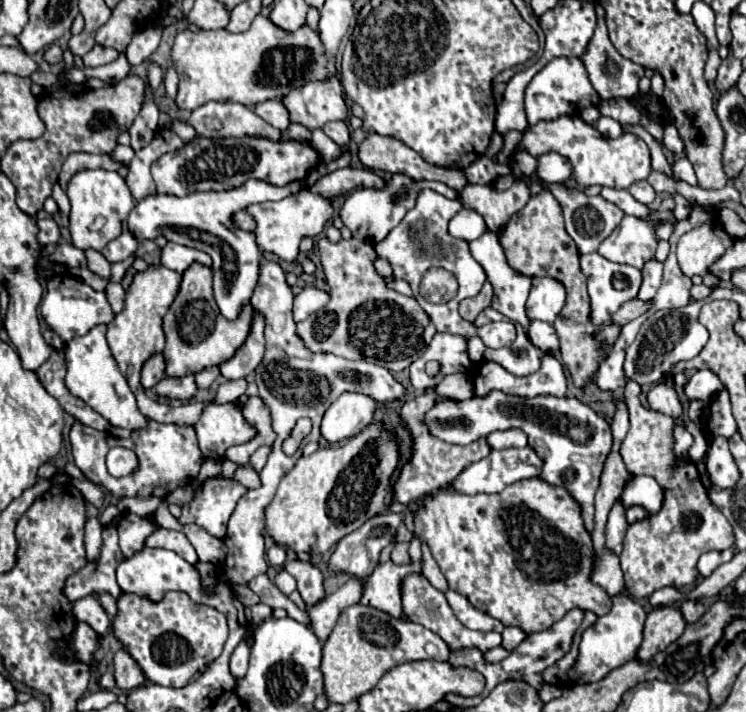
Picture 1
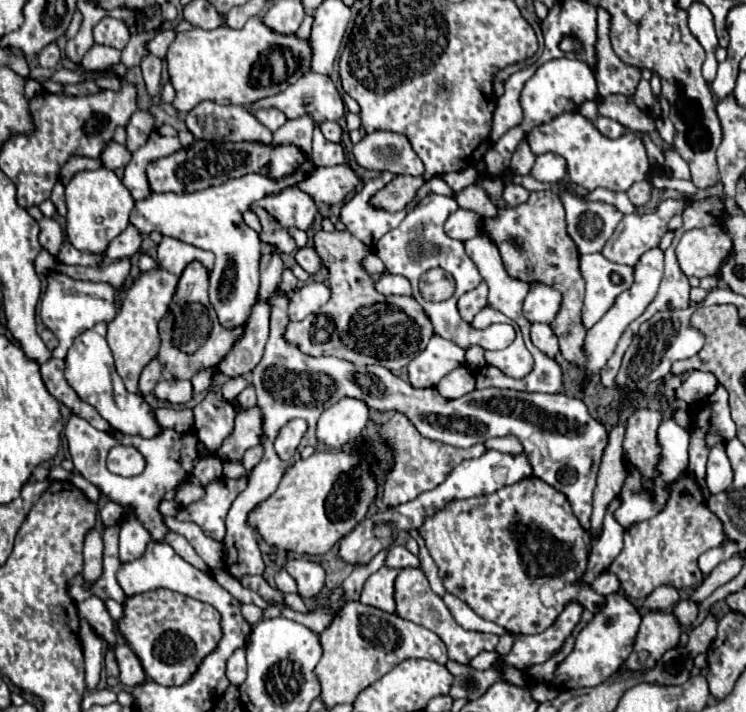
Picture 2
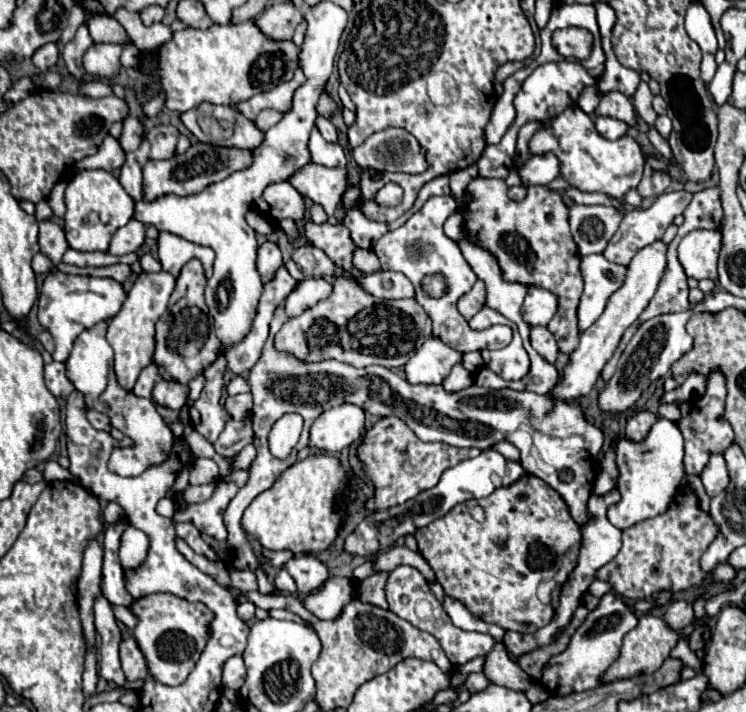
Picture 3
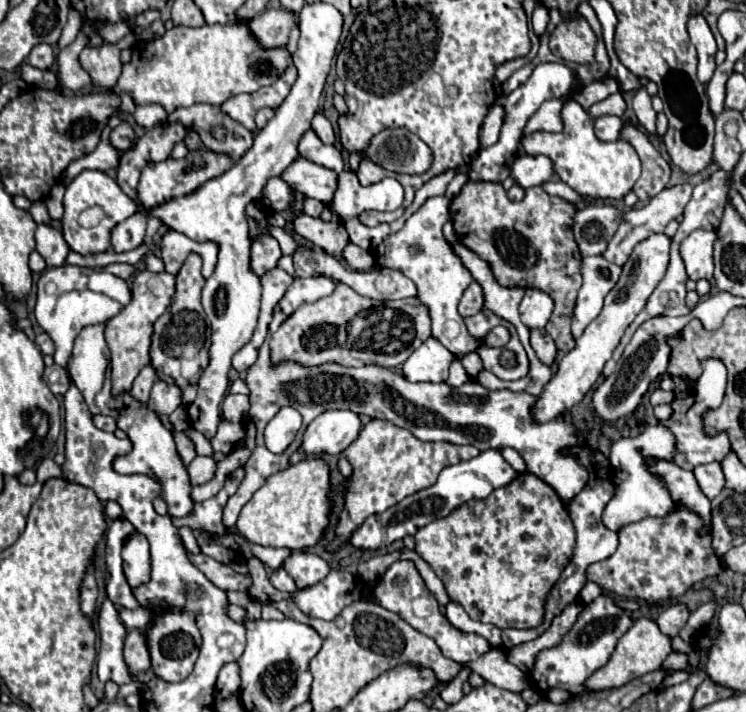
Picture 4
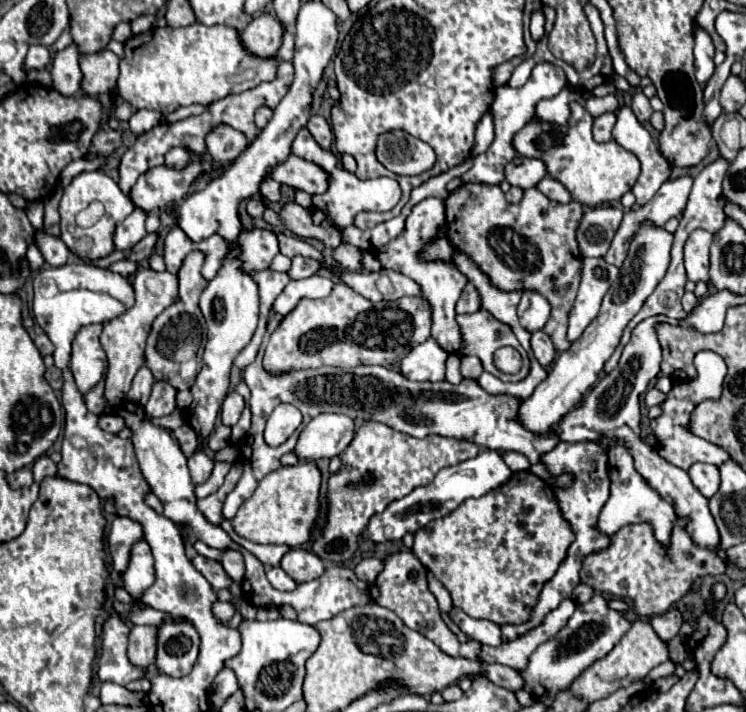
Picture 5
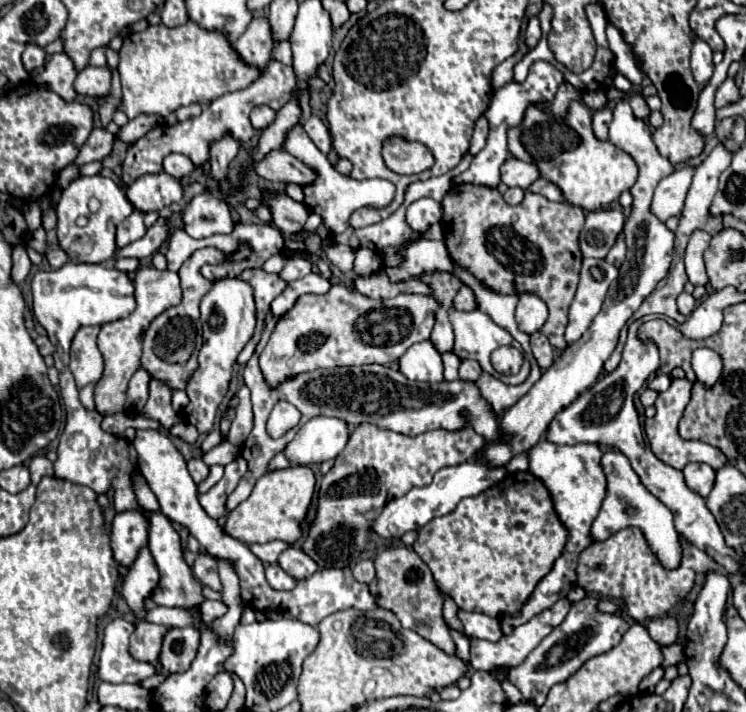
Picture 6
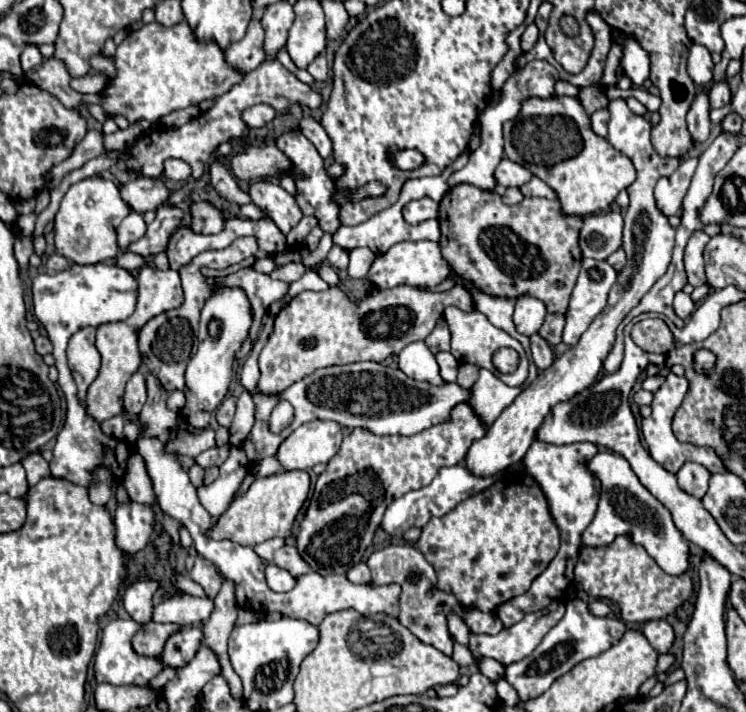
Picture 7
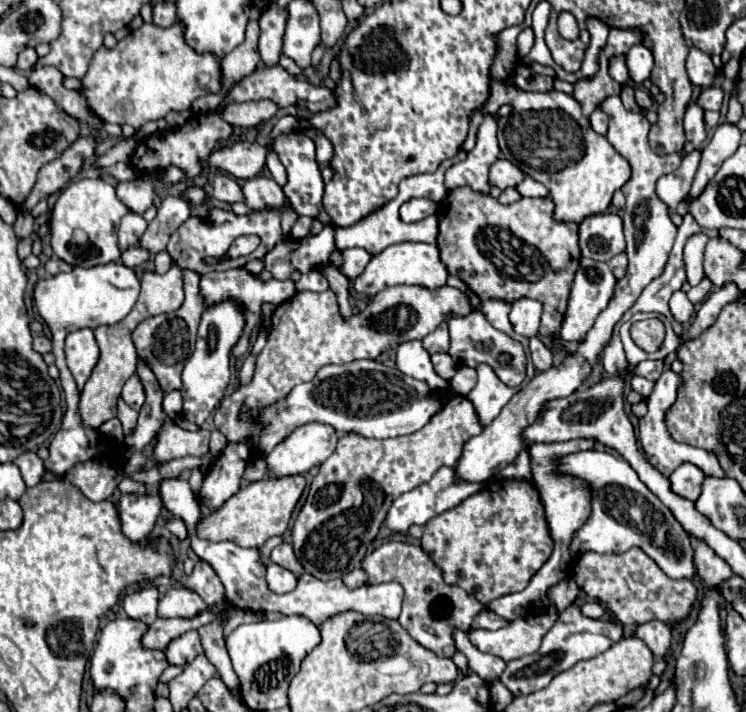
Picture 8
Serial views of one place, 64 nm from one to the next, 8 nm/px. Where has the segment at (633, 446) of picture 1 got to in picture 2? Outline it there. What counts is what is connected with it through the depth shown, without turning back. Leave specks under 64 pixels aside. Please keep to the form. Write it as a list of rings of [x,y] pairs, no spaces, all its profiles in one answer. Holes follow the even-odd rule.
[[[634,408],[628,418],[624,456],[632,468],[638,468],[644,476],[658,476],[660,444],[656,444],[656,428],[660,420],[666,420],[664,412],[654,412],[648,408]],[[686,472],[670,484],[668,502],[654,518],[638,522],[626,530],[624,548],[610,564],[610,572],[622,580],[622,588],[628,598],[646,598],[654,588],[664,584],[674,588],[696,586],[704,578],[697,563],[700,554],[722,546],[724,540],[726,536],[720,518],[706,506],[694,474]]]

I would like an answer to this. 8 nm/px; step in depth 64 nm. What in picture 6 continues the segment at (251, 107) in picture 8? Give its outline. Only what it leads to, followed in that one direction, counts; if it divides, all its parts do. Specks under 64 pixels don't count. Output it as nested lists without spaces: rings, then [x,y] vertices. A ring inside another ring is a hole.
[[[256,106],[252,112],[250,112],[250,122],[256,130],[262,130],[266,128],[272,120],[274,120],[276,112],[270,108],[270,106]]]

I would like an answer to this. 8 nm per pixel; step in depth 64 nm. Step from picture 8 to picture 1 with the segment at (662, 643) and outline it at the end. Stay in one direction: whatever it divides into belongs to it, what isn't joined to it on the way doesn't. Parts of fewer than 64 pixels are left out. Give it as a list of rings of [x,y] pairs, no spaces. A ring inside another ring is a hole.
[[[686,600],[686,602],[680,604],[680,610],[682,610],[686,622],[692,624],[692,622],[696,622],[706,612],[706,606],[700,600]]]

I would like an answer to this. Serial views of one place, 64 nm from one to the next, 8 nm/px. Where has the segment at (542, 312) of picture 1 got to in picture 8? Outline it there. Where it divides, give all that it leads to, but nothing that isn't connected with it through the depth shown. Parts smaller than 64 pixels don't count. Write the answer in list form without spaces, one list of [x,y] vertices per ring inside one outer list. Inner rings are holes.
[[[520,298],[512,302],[510,322],[516,330],[516,334],[522,336],[536,336],[540,328],[540,316],[542,316],[542,304],[532,298]]]

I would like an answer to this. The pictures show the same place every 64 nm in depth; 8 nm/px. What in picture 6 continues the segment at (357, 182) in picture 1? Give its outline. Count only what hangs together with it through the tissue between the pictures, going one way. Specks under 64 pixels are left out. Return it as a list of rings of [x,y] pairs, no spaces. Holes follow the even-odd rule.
[[[270,152],[256,168],[256,174],[272,180],[272,182],[284,182],[284,184],[298,184],[298,186],[308,186],[316,182],[316,172],[308,168],[306,164],[300,164],[292,154],[288,152]]]

